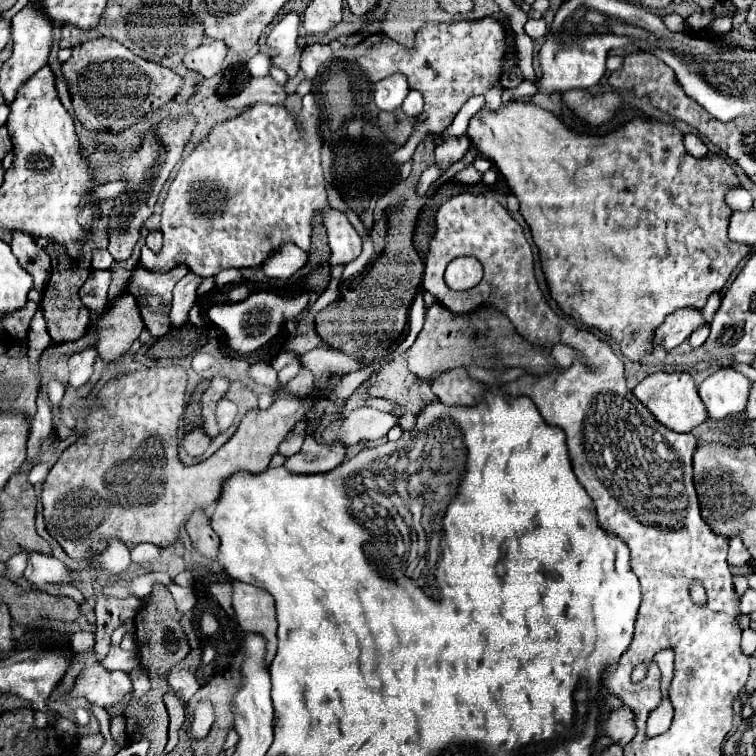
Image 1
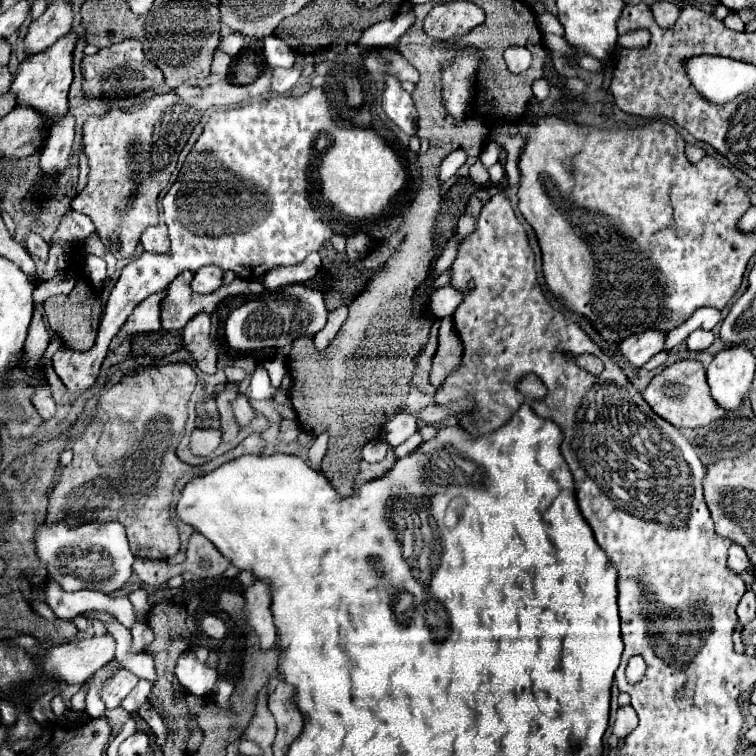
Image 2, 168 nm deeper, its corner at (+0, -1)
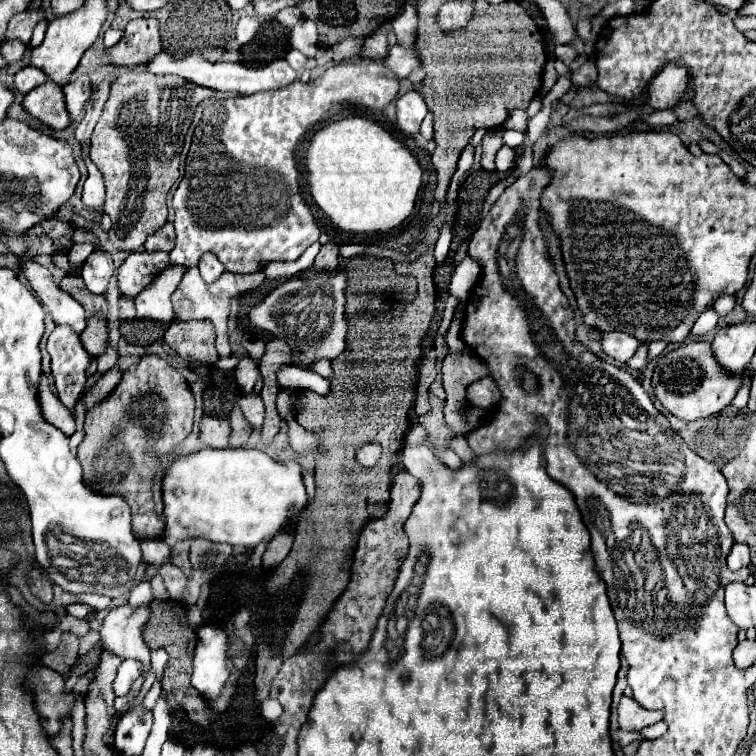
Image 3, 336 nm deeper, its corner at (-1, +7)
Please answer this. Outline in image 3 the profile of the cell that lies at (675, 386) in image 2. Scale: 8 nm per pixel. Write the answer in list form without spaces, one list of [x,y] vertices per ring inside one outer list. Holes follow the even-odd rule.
[[[689,342],[659,358],[653,370],[653,392],[667,412],[683,420],[699,420],[717,414],[731,404],[741,386],[741,376],[725,372],[711,354],[709,342]]]

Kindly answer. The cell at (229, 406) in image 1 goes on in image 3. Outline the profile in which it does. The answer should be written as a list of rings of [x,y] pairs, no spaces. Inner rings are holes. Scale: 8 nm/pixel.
[[[259,394],[237,396],[237,404],[241,406],[241,410],[243,410],[245,418],[251,422],[251,426],[253,426],[253,428],[263,426],[265,410],[263,410],[263,402],[261,402],[261,396],[259,396]]]

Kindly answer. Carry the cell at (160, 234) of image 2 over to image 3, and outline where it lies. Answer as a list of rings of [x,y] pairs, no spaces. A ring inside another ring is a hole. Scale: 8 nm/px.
[[[167,222],[165,226],[159,228],[159,232],[153,232],[153,236],[149,236],[143,244],[143,248],[147,252],[155,252],[155,250],[163,250],[163,252],[171,252],[175,244],[175,232],[173,232],[173,224]]]

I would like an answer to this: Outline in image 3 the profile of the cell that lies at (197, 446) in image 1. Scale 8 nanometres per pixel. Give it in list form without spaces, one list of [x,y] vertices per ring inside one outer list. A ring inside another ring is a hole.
[[[203,416],[199,424],[199,438],[205,446],[209,448],[227,448],[231,426],[223,418],[213,418],[213,416]]]

